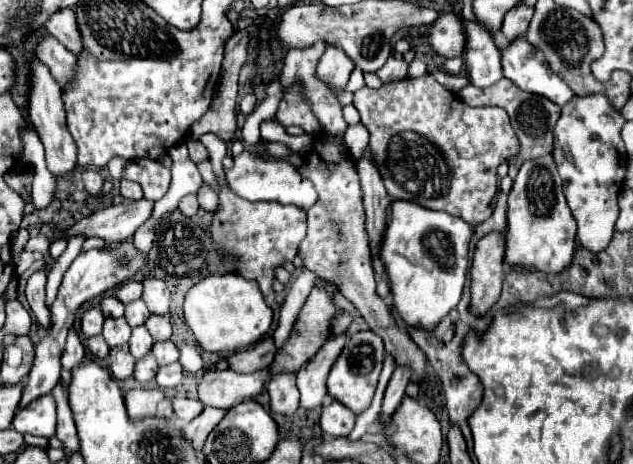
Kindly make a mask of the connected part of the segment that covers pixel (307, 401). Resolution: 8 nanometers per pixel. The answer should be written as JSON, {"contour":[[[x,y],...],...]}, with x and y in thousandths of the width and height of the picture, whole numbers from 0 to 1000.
{"contour":[[[545,722],[520,731],[498,765],[482,782],[482,791],[469,804],[469,834],[476,847],[476,877],[479,881],[498,881],[510,869],[510,856],[517,851],[517,808],[536,769],[539,752],[545,744]]]}

